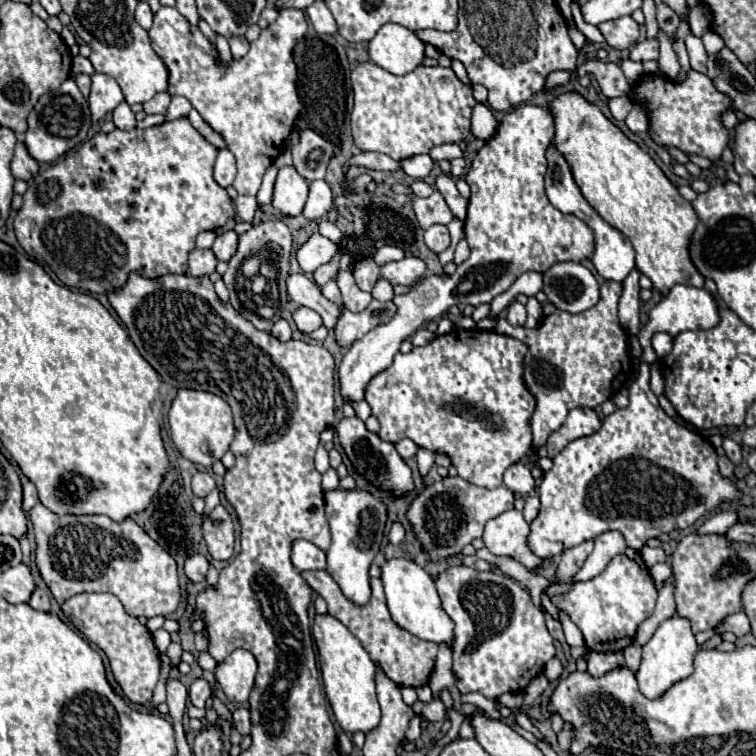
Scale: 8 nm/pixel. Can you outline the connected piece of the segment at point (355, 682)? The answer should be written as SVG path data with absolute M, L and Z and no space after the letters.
M329 614L315 616L313 638L319 650L325 694L339 726L349 734L355 734L355 732L367 734L375 730L381 722L381 708L379 708L377 690L375 690L375 662L371 660L367 650L361 646L359 638L353 636L347 626L343 626L337 618Z

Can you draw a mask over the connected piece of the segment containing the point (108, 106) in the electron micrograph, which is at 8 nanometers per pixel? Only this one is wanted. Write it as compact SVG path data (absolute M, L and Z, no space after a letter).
M95 72L91 80L93 84L91 84L91 94L89 94L89 108L91 108L91 118L97 122L107 112L115 110L115 106L121 104L125 98L115 78Z

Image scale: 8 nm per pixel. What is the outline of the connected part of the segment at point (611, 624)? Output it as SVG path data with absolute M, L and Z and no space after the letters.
M627 550L615 556L597 578L589 582L577 582L571 592L561 598L561 608L579 626L589 650L621 652L635 640L639 624L653 614L655 602L657 588L653 578L649 578L647 566L639 560L637 552Z

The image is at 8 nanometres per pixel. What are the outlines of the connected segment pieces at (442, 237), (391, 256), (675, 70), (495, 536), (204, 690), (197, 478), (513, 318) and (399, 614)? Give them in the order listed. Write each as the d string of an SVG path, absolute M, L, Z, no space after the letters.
M433 224L425 230L425 244L429 246L429 250L433 250L435 254L441 254L443 250L447 250L451 238L449 238L449 230L443 224Z
M383 246L377 250L377 254L373 256L379 264L387 264L387 262L393 262L393 260L401 260L403 258L403 250L397 248L397 246Z
M659 32L657 38L659 38L659 46L661 46L661 56L657 60L659 62L659 70L665 76L669 76L671 80L675 80L679 76L679 72L681 72L681 64L677 60L677 54L675 54L675 50L671 46L671 40L663 32Z
M513 508L499 514L499 518L487 522L483 532L483 542L491 554L515 558L527 570L537 570L541 568L543 560L537 554L533 554L533 550L529 548L527 544L529 532L531 530L523 520L523 514Z
M197 678L191 688L189 688L189 700L197 706L197 708L205 708L205 700L211 696L211 684L205 678Z
M203 470L203 472L193 474L193 494L195 496L205 498L213 488L215 488L215 480L213 480L213 476L209 472Z
M511 302L509 308L507 308L507 320L511 326L523 326L525 324L525 318L527 318L527 310L521 302Z
M405 558L387 560L385 566L381 568L381 580L383 580L385 596L387 596L387 608L391 612L393 622L399 628L411 632L413 636L417 636L421 640L429 640L435 644L439 644L439 642L451 644L453 622L441 610L435 582L419 564L415 564L413 560L405 560Z

